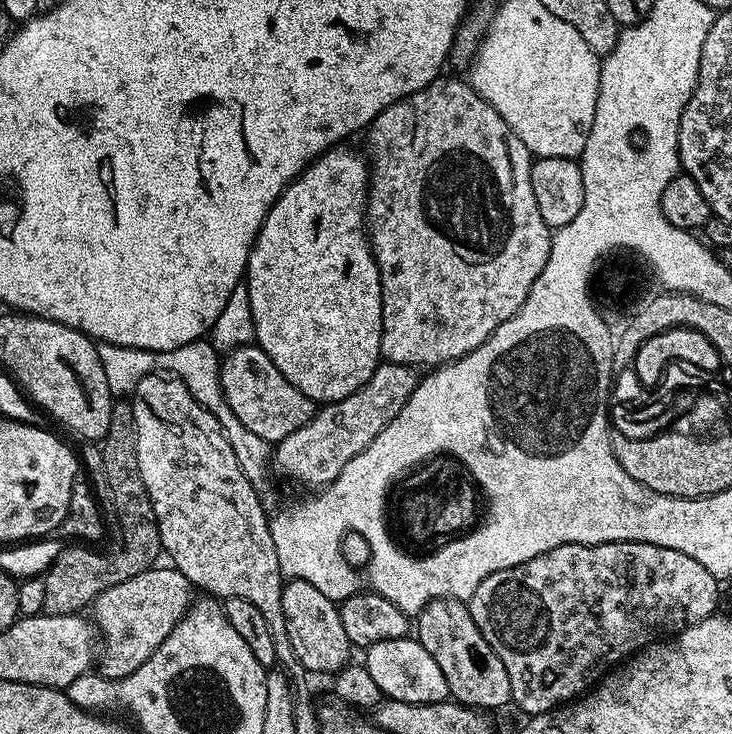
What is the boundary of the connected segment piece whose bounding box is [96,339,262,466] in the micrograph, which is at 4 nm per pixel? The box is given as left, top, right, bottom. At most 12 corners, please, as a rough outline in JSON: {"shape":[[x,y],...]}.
{"shape":[[203,339],[169,352],[96,344],[114,394],[171,374],[218,418],[238,462],[259,462],[258,434],[220,385],[222,356]]}

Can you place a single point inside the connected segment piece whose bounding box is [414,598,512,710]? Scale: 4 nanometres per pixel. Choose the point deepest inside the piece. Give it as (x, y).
(475, 676)

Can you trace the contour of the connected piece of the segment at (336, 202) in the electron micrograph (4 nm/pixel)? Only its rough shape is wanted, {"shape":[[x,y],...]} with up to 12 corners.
{"shape":[[370,164],[285,185],[246,269],[255,343],[333,404],[381,363]]}

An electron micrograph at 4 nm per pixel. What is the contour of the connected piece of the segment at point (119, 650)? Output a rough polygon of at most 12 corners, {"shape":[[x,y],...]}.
{"shape":[[153,566],[105,588],[95,619],[123,678],[189,615],[194,585]]}

